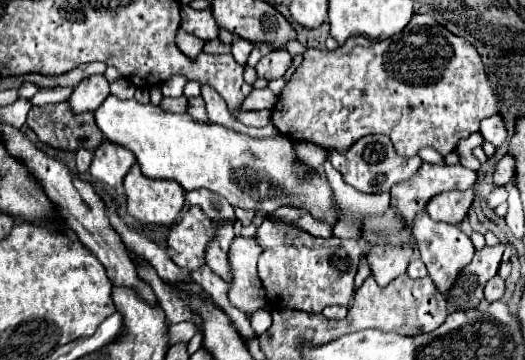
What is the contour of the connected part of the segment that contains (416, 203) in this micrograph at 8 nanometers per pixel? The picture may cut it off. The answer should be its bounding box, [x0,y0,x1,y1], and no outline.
[391,164,477,222]

